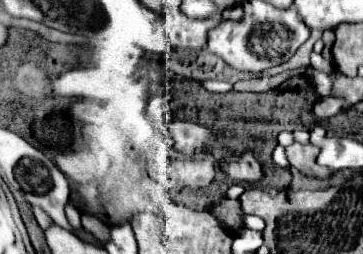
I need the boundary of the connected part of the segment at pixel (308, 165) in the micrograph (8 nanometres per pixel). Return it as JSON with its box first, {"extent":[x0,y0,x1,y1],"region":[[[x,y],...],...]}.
{"extent":[286,142,332,176],"region":[[[294,142],[292,146],[286,148],[286,158],[290,162],[292,168],[300,170],[304,176],[332,176],[332,172],[328,172],[326,168],[320,168],[316,164],[316,156],[318,156],[320,148],[314,144],[298,144]]]}

